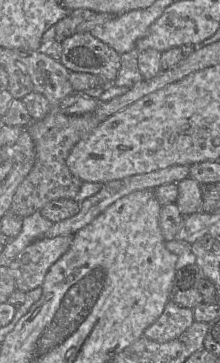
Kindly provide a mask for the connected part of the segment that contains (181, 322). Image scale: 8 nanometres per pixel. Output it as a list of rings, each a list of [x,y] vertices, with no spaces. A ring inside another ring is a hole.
[[[169,301],[161,316],[150,325],[144,335],[150,340],[165,343],[178,338],[195,322],[193,309]]]

